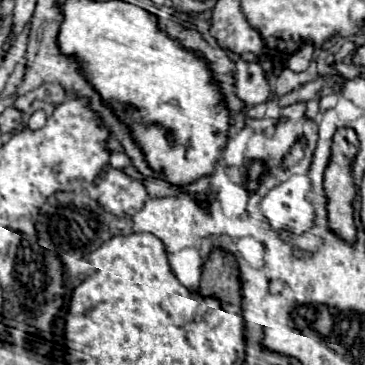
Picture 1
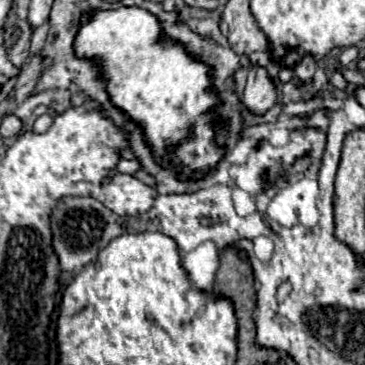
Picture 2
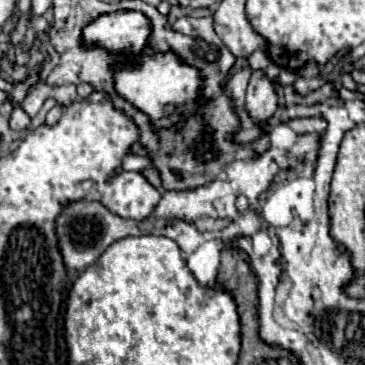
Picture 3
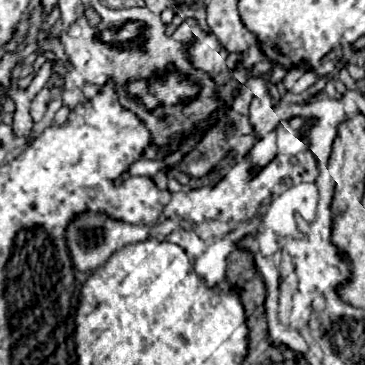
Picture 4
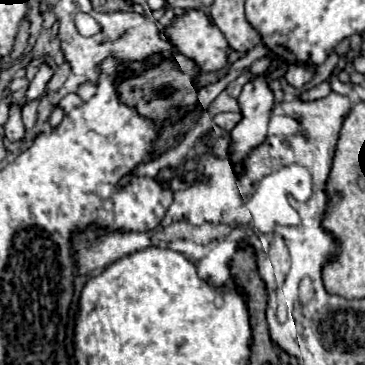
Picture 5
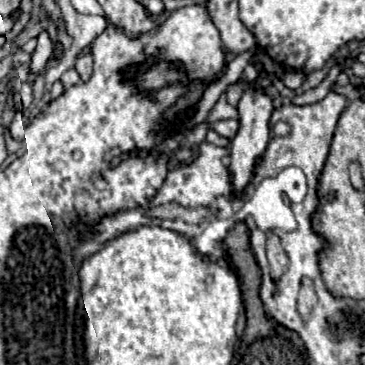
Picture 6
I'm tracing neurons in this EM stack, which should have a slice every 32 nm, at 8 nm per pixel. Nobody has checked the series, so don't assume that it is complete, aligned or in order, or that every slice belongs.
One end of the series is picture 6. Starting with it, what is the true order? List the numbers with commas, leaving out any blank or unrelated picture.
6, 5, 4, 3, 2, 1

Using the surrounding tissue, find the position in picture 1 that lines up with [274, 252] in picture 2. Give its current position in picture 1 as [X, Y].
[262, 248]

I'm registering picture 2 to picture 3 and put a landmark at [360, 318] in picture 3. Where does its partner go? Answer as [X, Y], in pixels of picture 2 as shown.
[358, 316]

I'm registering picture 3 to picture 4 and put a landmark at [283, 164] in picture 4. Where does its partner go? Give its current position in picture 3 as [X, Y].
[278, 159]

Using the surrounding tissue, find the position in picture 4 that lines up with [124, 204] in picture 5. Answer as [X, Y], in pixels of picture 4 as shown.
[123, 198]

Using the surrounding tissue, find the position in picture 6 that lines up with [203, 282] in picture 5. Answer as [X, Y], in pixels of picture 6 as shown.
[193, 261]

